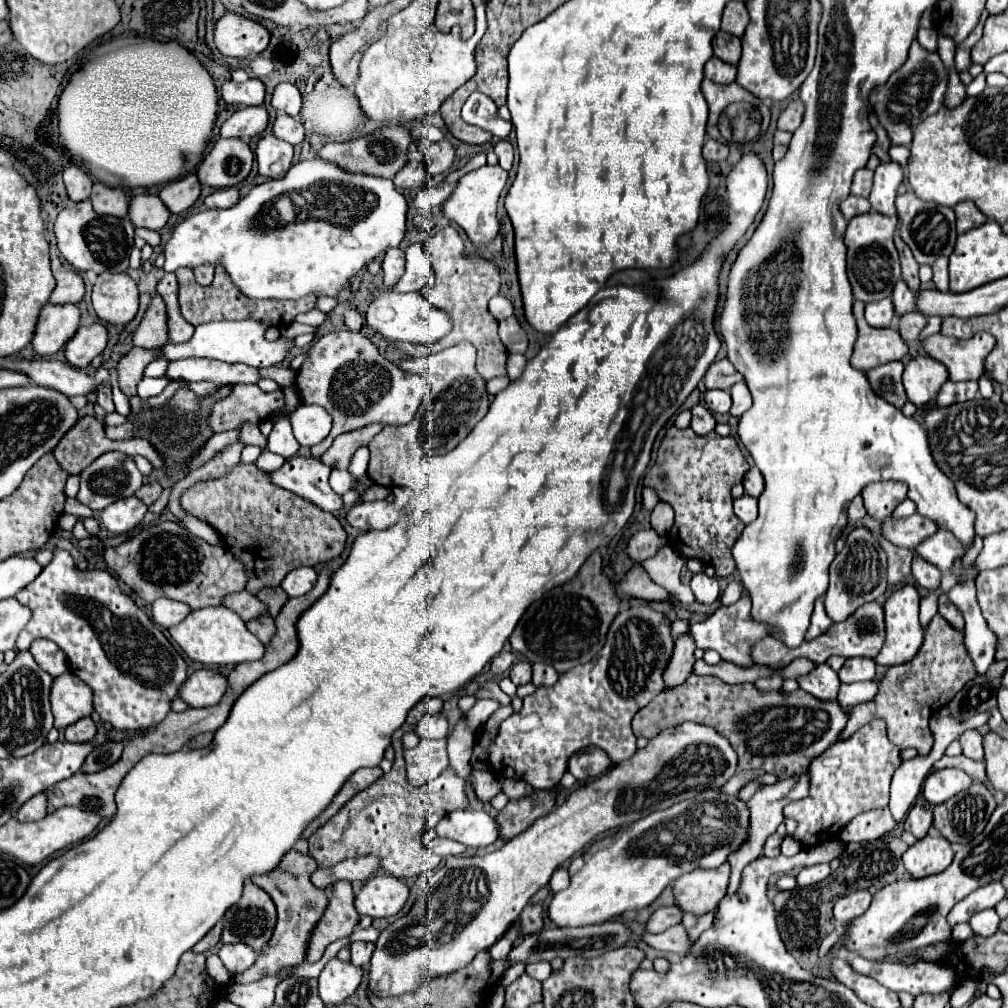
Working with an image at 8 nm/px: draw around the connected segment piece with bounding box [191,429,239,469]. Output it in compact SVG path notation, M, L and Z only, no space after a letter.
M235 429L235 431L223 431L223 433L215 433L209 441L207 441L207 445L201 449L201 453L191 461L191 469L197 469L199 465L203 465L205 461L209 461L217 451L221 451L223 447L227 447L229 443L233 443L233 441L237 441L239 439L239 431Z

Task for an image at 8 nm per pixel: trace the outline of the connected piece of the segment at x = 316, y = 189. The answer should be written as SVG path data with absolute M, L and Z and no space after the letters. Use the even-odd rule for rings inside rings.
M319 155L313 159L297 161L283 179L271 179L261 185L255 185L235 207L229 209L207 209L187 217L179 223L173 231L173 237L165 245L165 273L173 273L179 267L199 267L205 263L223 263L227 273L231 275L233 283L239 291L251 299L301 299L309 293L333 295L339 301L347 301L349 295L339 295L343 285L361 271L361 267L373 261L379 253L387 251L389 247L399 247L405 235L405 215L407 215L407 201L395 189L391 179L365 175L365 173L351 173L339 167L337 163L325 161ZM299 193L313 197L313 213L323 213L323 209L333 209L333 223L323 213L323 219L297 219L293 223L285 223L275 203L281 195ZM321 199L339 199L339 203L321 203Z

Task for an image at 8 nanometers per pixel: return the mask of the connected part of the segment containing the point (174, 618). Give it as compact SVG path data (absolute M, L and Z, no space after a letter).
M173 599L153 601L153 621L165 629L179 625L189 613L191 609L181 601L173 601Z

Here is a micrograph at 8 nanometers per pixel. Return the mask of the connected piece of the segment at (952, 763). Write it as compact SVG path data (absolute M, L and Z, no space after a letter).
M943 755L943 757L933 765L933 769L945 769L945 767L963 769L963 771L967 771L975 781L987 783L987 773L985 773L985 763L983 763L983 761L965 759L965 755L959 755L959 757L947 757L947 755Z

